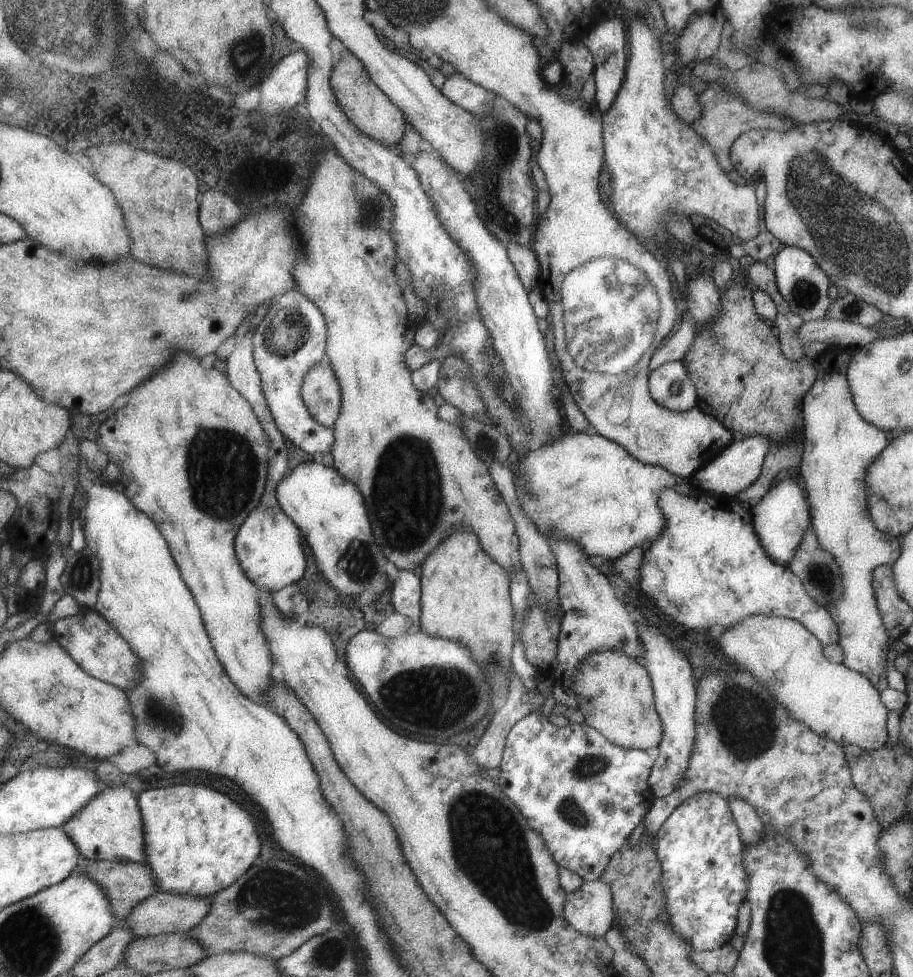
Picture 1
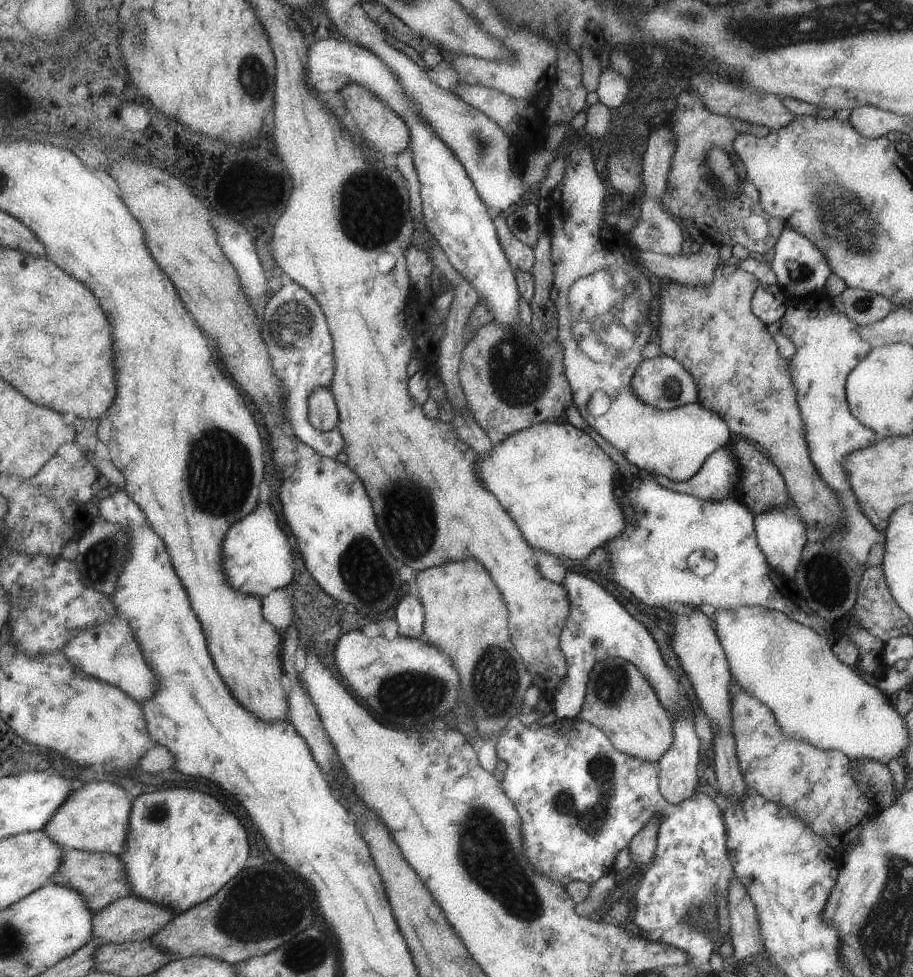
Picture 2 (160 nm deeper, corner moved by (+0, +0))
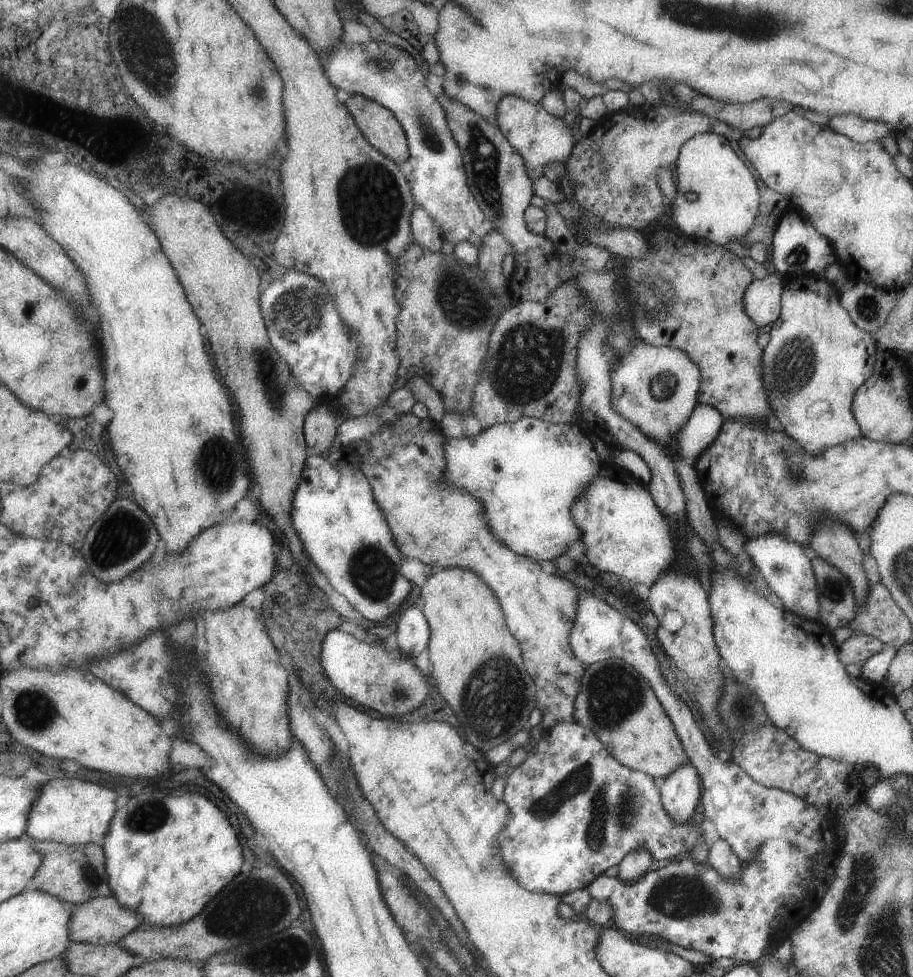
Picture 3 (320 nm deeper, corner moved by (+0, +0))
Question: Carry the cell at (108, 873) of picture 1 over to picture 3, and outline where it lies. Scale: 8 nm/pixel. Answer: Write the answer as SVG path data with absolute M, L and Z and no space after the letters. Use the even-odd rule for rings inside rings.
M35 841L34 846L44 855L44 862L38 873L30 880L26 890L42 890L58 896L74 907L97 897L110 897L114 894L107 870L106 850L101 845L73 845L55 841Z

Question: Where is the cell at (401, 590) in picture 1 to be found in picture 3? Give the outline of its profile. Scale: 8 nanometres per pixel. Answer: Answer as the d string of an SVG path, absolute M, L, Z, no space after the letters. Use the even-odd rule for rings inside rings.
M420 604L404 610L396 628L395 633L403 654L415 658L430 647L432 630Z

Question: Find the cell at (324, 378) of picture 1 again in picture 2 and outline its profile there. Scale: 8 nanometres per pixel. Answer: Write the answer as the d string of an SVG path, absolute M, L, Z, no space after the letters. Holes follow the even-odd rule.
M319 386L310 397L309 419L322 432L338 429L340 411L331 387Z

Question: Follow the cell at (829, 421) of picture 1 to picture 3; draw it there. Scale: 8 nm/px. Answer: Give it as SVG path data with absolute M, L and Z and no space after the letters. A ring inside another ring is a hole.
M822 274L801 275L784 279L781 294L781 312L770 325L769 339L762 349L762 386L769 395L774 420L782 430L795 439L802 450L818 455L827 448L861 437L861 430L853 413L855 391L871 376L880 356L870 332L859 328L847 314L838 298L838 291ZM815 400L827 400L829 408L815 418L807 415L807 408Z

